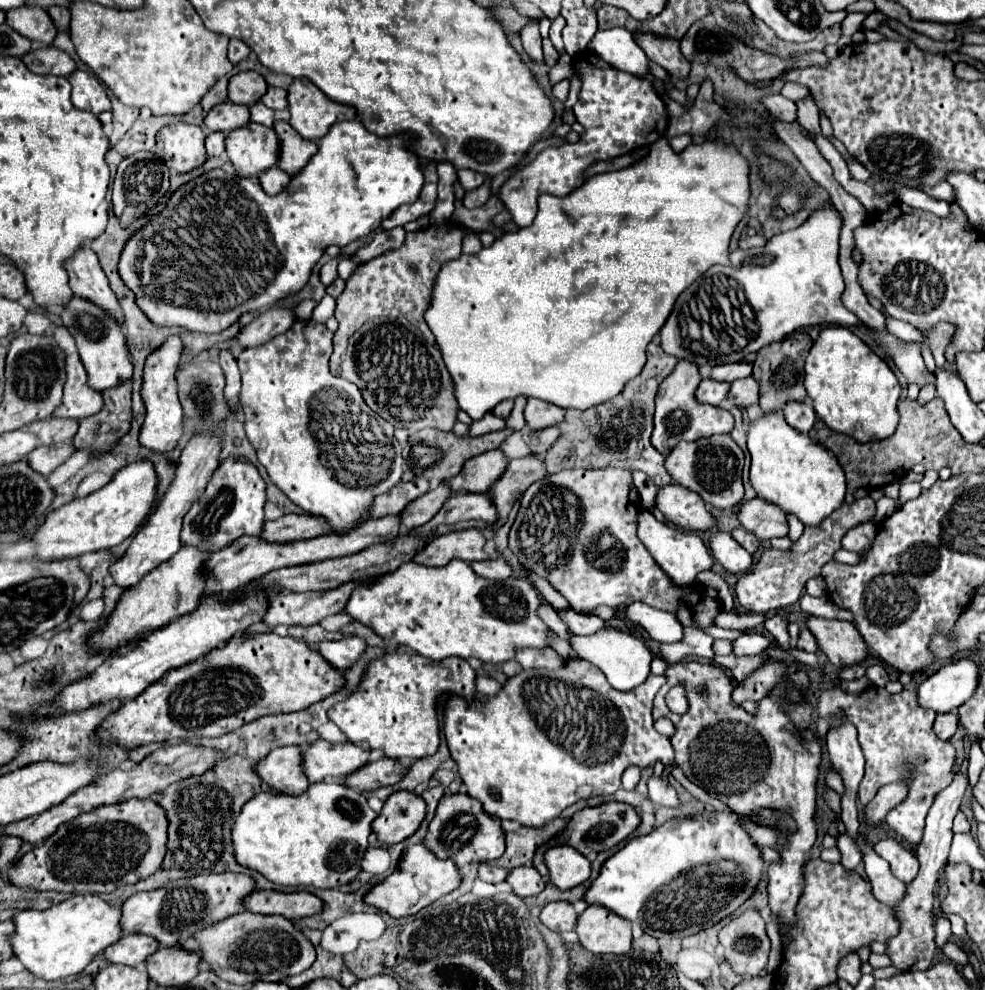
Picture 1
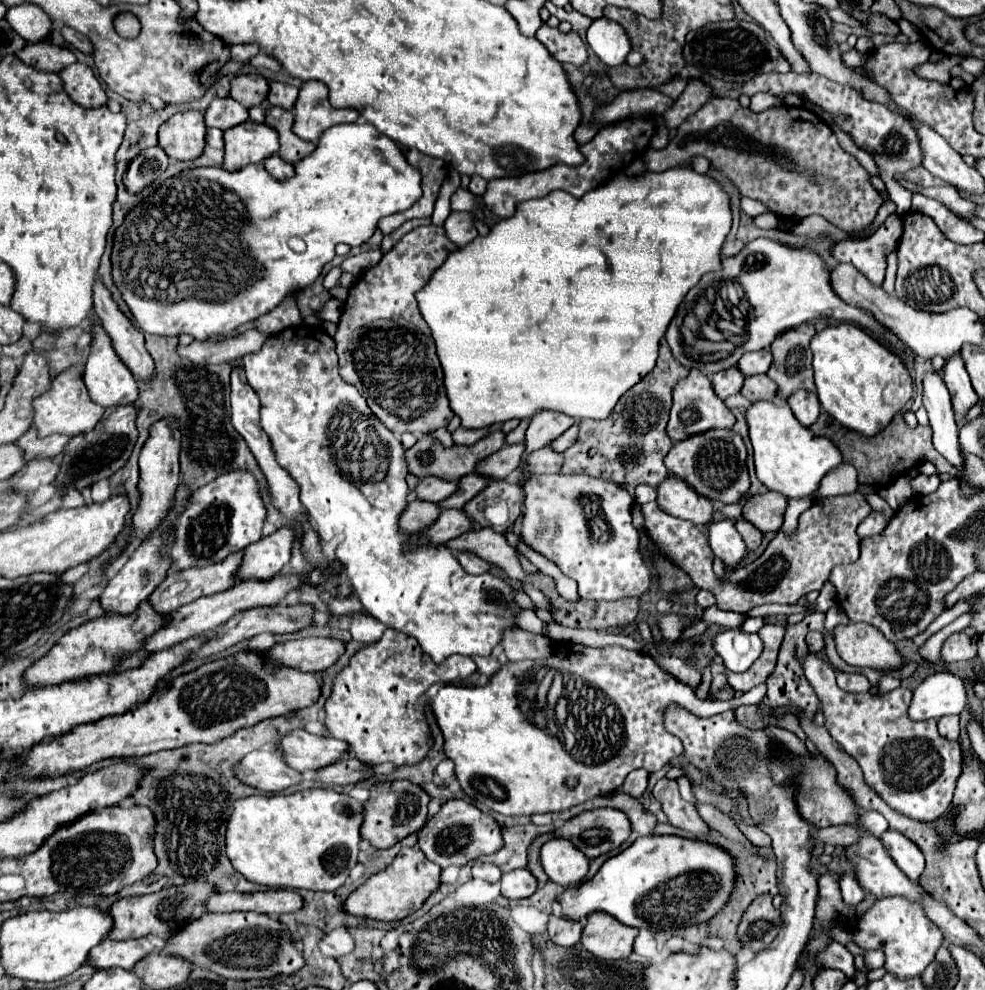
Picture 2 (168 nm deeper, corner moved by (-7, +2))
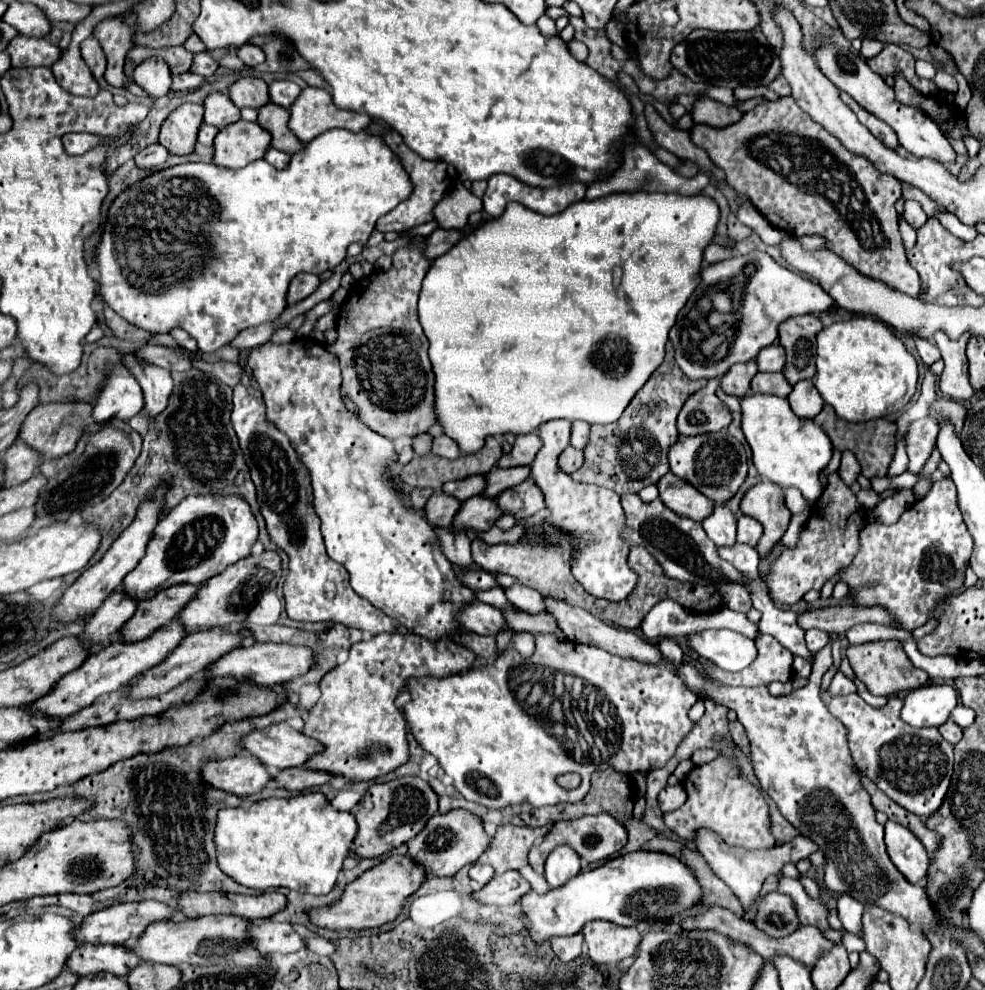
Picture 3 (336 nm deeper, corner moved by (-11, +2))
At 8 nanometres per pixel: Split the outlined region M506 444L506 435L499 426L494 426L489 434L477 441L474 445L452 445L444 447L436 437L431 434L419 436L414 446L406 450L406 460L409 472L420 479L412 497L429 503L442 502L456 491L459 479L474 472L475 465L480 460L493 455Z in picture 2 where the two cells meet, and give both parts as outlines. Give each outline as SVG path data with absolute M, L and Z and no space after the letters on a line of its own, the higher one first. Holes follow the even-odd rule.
M494 426L489 434L486 434L483 439L477 441L474 445L452 445L452 447L444 447L436 437L431 434L419 436L418 441L414 446L406 450L406 460L408 463L409 472L416 475L418 479L425 477L438 477L445 481L459 482L459 479L474 472L475 465L480 460L493 455L506 444L506 435L499 426Z
M425 477L420 480L412 497L429 503L442 502L456 491L459 482L445 481L438 477Z

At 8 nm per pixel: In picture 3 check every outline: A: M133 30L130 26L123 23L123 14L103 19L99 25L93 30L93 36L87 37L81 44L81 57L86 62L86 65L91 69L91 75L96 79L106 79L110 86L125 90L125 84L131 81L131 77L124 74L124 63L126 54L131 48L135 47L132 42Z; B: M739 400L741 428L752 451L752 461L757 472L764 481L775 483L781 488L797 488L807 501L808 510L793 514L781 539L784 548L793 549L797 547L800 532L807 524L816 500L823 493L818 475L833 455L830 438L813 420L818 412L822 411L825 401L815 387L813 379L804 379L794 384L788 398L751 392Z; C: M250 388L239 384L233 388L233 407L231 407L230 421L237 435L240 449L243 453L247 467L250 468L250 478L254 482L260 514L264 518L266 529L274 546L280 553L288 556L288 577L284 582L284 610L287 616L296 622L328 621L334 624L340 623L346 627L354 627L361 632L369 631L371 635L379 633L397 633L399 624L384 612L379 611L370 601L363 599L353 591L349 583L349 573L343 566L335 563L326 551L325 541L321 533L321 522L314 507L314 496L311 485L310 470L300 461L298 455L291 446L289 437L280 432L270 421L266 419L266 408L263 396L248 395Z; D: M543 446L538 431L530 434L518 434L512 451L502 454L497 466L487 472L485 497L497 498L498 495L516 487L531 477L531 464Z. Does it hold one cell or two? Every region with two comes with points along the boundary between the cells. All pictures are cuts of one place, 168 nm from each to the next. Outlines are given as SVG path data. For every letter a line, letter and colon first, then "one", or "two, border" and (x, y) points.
A: two, border (93, 35), (106, 59), (103, 77)
B: two, border (787, 398), (789, 407), (795, 414), (802, 418), (812, 419)
C: one
D: two, border (530, 465), (521, 464), (505, 468), (496, 466)

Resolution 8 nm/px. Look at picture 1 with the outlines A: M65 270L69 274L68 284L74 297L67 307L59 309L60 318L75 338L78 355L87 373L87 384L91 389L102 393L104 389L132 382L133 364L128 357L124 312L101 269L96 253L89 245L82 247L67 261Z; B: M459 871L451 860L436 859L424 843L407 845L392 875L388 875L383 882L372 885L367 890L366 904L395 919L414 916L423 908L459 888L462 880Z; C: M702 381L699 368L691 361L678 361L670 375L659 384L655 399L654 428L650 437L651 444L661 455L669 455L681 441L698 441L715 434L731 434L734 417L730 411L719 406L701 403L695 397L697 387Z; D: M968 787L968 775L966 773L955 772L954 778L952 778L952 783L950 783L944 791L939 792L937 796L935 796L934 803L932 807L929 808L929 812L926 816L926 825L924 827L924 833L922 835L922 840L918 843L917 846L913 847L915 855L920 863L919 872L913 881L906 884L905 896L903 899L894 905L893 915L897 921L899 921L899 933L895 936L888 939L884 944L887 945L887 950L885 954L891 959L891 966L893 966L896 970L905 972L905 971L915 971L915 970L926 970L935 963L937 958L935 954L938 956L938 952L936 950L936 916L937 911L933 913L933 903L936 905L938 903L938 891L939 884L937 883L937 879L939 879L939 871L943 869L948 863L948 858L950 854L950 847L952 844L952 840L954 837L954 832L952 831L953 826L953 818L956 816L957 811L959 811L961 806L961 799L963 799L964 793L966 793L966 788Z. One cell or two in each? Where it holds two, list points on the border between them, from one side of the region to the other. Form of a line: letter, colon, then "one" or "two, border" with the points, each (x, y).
A: two, border (74, 296), (80, 296), (97, 304), (123, 326)
B: one
C: one
D: one

